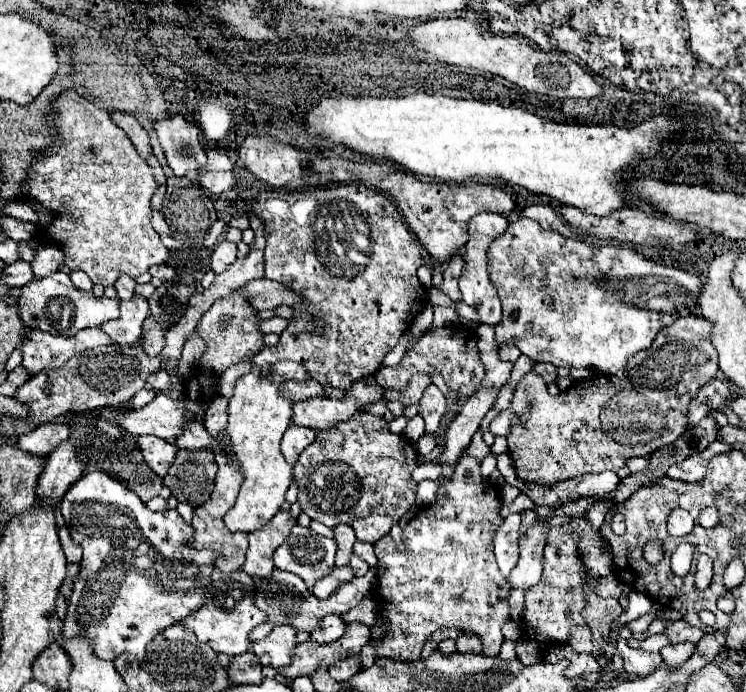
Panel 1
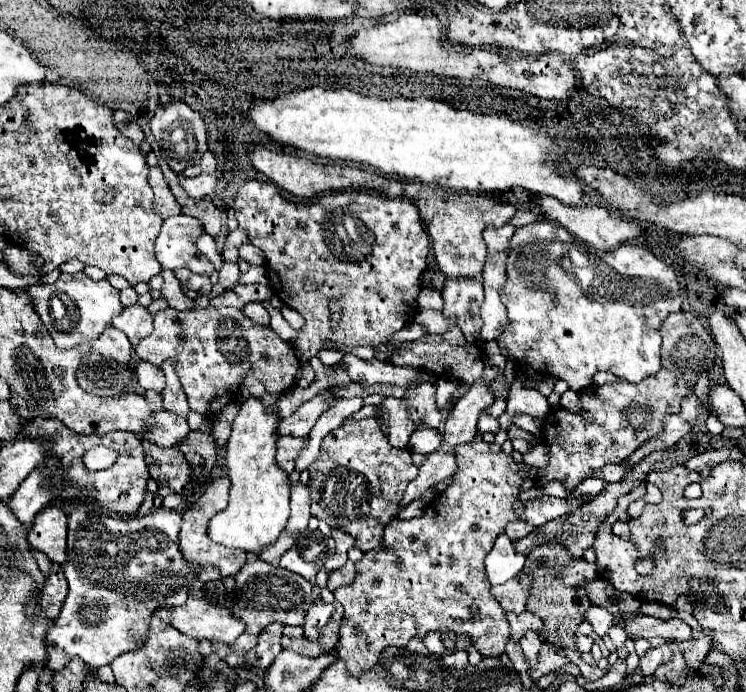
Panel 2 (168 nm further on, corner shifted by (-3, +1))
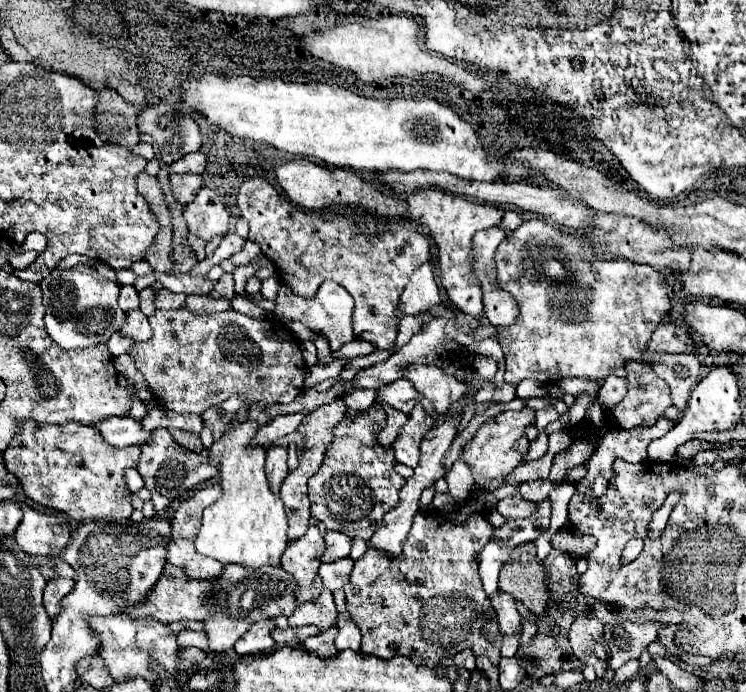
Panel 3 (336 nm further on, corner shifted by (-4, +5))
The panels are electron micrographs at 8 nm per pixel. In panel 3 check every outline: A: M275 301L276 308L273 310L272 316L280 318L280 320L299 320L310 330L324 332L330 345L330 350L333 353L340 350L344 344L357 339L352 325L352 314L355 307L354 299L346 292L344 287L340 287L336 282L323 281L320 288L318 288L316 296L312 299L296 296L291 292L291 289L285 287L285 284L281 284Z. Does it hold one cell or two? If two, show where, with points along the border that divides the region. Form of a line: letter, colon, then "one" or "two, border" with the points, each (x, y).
A: one

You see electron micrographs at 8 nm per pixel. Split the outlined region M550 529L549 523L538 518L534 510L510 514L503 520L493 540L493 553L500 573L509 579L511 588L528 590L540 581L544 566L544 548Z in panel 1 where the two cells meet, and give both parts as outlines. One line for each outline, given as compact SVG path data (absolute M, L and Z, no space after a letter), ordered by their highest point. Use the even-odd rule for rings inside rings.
M534 510L522 511L519 513L521 515L521 528L522 534L519 538L520 550L519 550L519 560L516 567L510 572L509 584L511 588L522 588L524 590L530 589L540 581L541 574L543 573L544 566L544 548L548 539L548 532L551 527L548 522L538 518Z
M520 514L508 515L495 534L493 553L496 556L500 573L506 578L510 576L510 572L516 567L519 560L519 538L521 534Z

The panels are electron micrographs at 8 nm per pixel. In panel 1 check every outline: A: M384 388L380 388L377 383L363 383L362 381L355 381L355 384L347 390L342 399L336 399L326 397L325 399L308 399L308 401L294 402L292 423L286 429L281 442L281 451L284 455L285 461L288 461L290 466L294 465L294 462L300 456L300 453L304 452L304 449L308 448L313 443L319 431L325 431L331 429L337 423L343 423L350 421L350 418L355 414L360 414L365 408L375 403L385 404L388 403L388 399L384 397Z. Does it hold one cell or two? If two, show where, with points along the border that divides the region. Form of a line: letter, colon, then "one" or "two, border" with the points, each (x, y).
A: two, border (292, 423), (306, 426), (319, 430)

